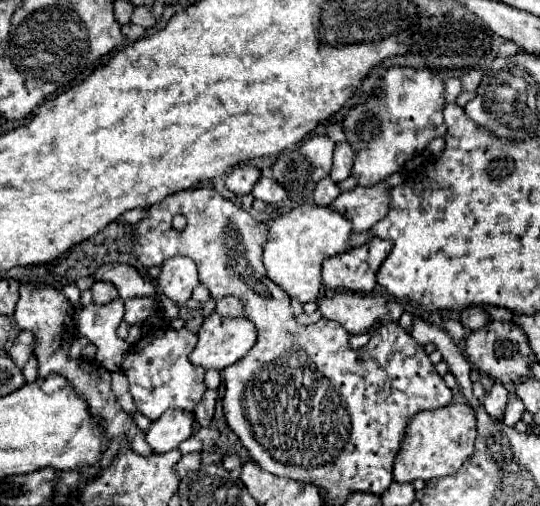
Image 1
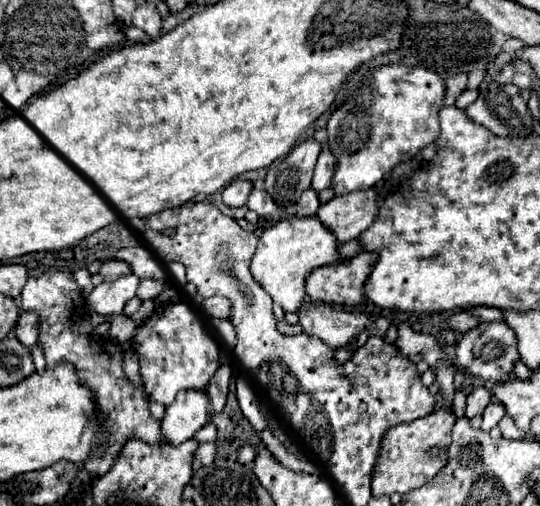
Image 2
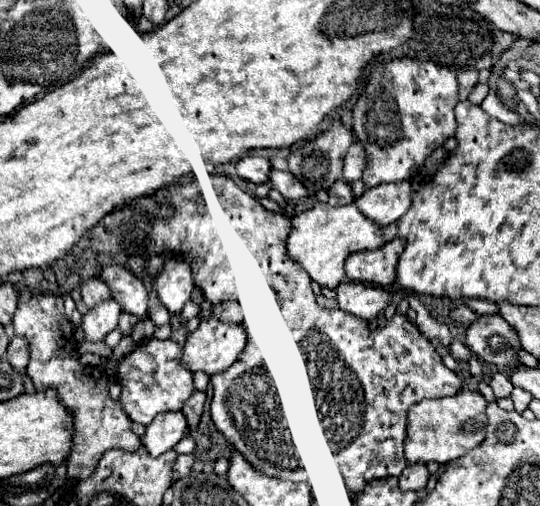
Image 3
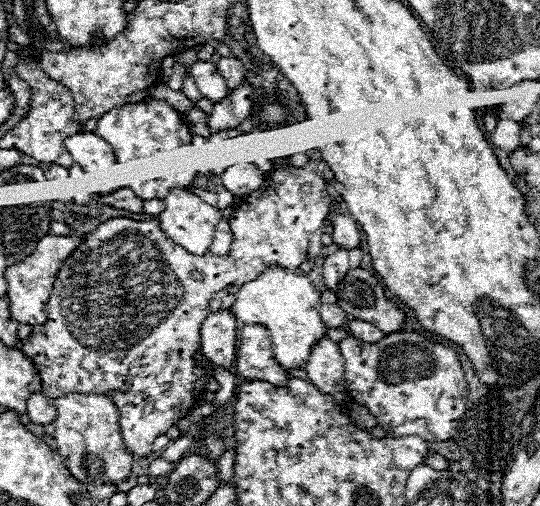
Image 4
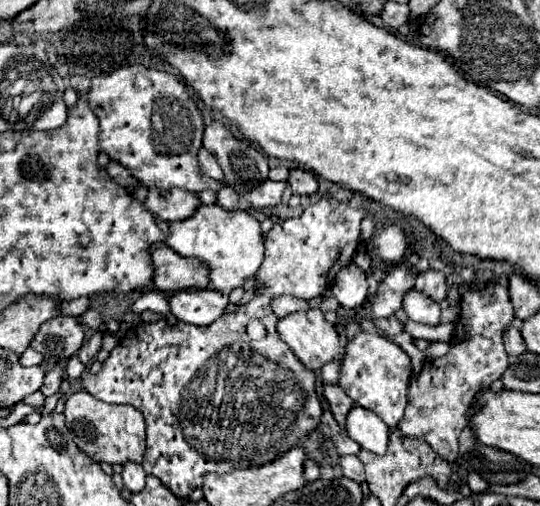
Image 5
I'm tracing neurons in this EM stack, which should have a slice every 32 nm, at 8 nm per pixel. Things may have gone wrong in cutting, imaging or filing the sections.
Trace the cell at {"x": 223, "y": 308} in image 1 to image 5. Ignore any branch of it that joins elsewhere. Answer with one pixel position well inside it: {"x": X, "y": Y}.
{"x": 283, "y": 306}

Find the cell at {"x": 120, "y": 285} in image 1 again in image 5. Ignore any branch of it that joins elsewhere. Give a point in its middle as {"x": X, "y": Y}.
{"x": 389, "y": 296}

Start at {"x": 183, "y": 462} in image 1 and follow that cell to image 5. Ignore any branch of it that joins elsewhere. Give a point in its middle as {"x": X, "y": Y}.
{"x": 351, "y": 467}

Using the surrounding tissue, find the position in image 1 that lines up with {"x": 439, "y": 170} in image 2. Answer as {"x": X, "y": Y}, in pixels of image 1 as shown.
{"x": 447, "y": 165}

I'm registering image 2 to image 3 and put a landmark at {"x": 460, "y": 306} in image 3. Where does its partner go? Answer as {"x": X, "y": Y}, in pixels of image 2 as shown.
{"x": 453, "y": 313}

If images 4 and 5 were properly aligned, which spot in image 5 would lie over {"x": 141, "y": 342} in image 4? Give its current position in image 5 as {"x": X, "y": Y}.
{"x": 186, "y": 381}

